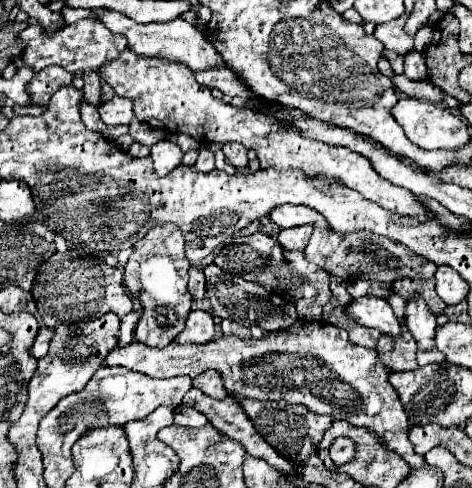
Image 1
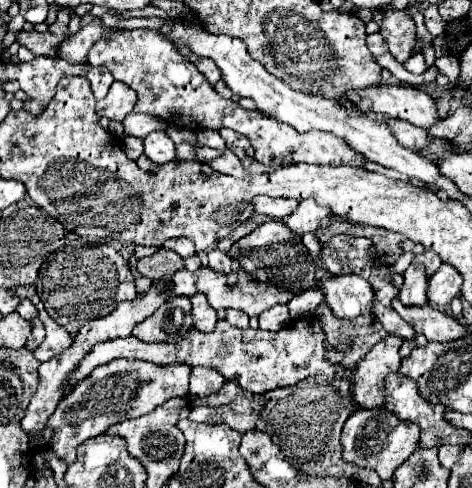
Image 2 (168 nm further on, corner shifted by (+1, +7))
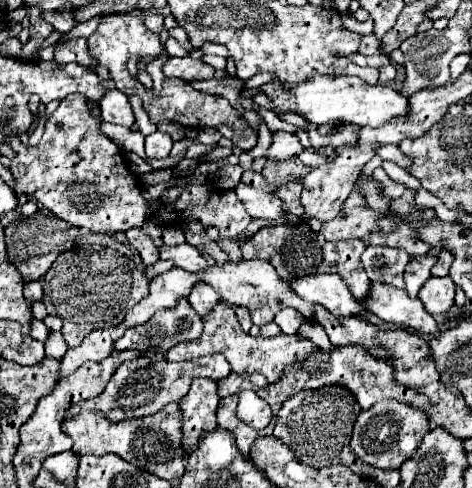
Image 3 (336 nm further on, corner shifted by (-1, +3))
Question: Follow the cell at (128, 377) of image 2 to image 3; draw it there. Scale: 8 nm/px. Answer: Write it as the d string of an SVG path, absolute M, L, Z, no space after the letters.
M145 354L137 360L123 362L115 370L107 388L99 396L83 400L83 402L67 408L63 420L69 420L85 410L97 410L107 420L113 420L113 422L143 418L143 416L159 412L169 402L179 402L189 392L193 378L205 376L205 378L221 380L221 378L229 376L229 372L231 372L231 368L229 368L229 362L225 360L225 356L203 356L197 360L189 360L189 362L165 362L163 358L157 358L153 354Z

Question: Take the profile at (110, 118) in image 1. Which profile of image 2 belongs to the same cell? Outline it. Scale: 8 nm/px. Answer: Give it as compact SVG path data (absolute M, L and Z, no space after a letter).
M113 82L109 88L109 94L97 102L97 114L105 116L109 120L123 122L125 116L133 112L135 100L137 100L137 96L131 88L127 88L127 84Z

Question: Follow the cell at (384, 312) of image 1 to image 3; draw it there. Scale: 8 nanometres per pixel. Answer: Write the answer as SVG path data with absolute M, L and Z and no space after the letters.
M313 274L293 280L291 286L303 300L325 306L333 316L357 316L361 304L351 294L347 282L337 274Z

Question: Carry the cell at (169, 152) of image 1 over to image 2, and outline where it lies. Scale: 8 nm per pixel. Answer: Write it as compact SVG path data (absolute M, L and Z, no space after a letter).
M157 130L157 132L151 132L145 140L145 156L155 162L155 164L167 164L171 160L175 160L175 144L173 140L163 132L163 130Z

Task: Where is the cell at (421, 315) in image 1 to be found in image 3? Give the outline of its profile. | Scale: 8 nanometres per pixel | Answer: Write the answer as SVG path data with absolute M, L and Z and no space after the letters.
M415 256L409 260L405 268L405 290L409 298L417 298L421 286L425 284L427 278L431 278L431 266L435 264L433 256Z

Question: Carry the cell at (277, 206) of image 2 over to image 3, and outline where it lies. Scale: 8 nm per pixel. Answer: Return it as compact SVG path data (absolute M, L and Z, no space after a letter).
M237 184L235 186L235 192L239 196L239 200L245 204L247 212L251 218L267 218L267 220L277 220L285 214L283 210L283 202L265 192L265 190L253 190L245 184Z

